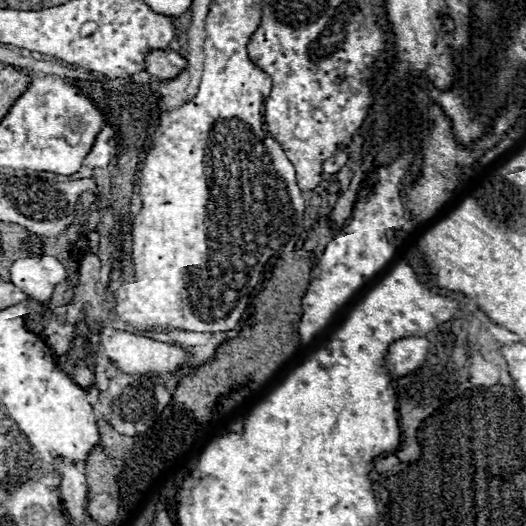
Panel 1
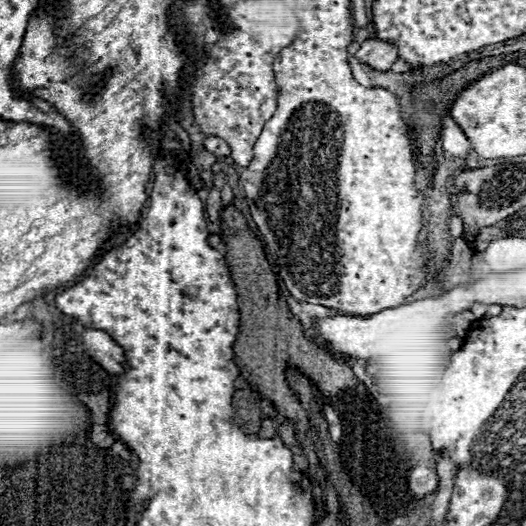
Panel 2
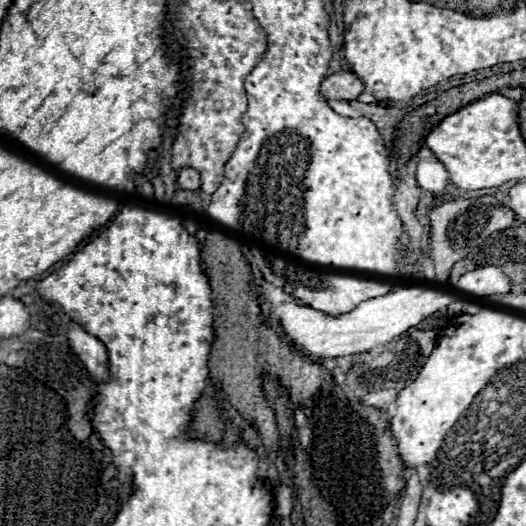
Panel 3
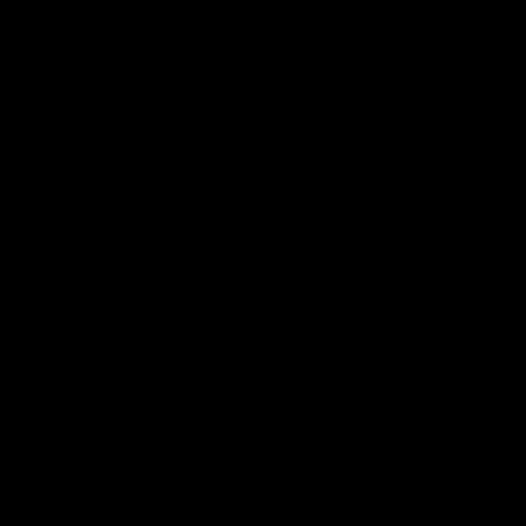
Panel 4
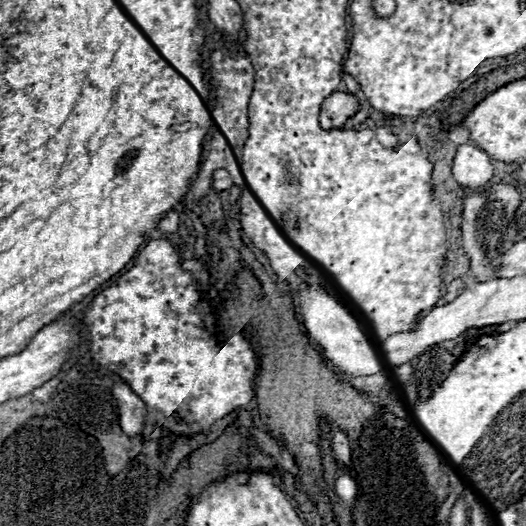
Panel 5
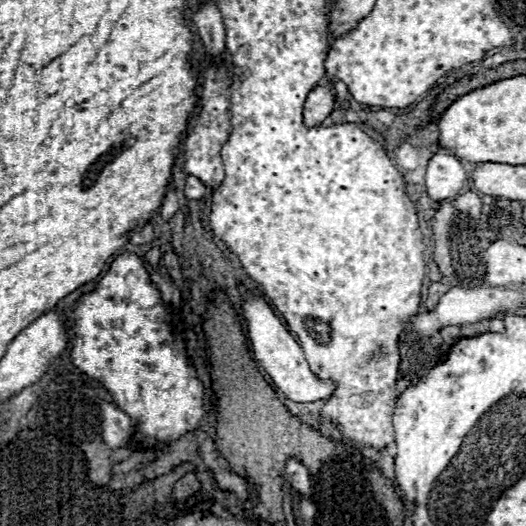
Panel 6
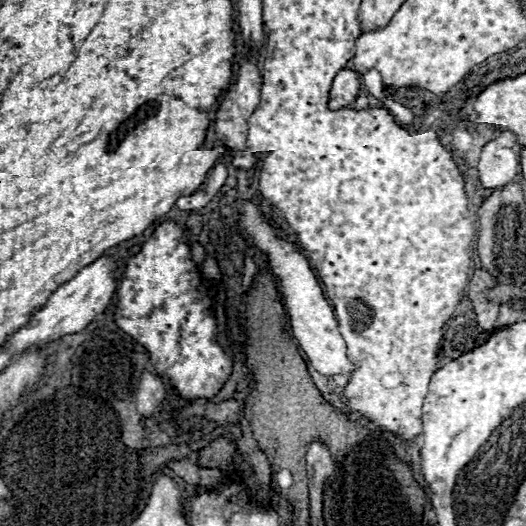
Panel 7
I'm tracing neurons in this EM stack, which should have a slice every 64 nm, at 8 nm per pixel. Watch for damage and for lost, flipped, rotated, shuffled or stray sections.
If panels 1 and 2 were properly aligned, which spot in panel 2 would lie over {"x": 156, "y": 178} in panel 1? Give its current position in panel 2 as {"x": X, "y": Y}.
{"x": 391, "y": 158}

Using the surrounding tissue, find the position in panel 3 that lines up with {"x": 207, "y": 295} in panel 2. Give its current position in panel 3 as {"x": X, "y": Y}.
{"x": 183, "y": 285}

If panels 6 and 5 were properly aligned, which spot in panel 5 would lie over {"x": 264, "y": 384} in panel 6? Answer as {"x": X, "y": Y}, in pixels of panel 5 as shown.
{"x": 311, "y": 360}

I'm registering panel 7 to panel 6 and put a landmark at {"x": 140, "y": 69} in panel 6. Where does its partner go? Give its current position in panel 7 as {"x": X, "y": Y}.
{"x": 173, "y": 32}

